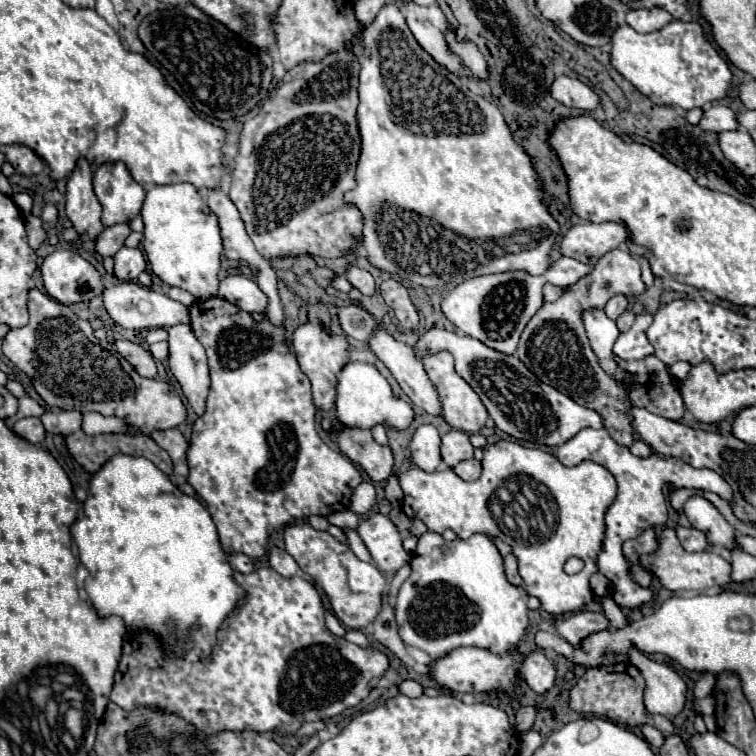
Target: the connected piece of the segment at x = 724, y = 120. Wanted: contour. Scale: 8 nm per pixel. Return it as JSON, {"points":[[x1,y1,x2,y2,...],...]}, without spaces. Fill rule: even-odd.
{"points":[[713,104,709,110,705,110,699,126,703,130,709,130,709,132,715,132,715,134,721,134,721,132,727,132,727,130,737,130,739,128,737,114,731,108,721,106,721,104]]}

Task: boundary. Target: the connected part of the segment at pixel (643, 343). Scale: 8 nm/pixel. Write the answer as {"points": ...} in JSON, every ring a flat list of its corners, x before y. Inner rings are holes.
{"points":[[639,314,629,332,621,334,613,346,613,352,623,360,639,360,653,354,653,346,649,344,645,330,653,322,653,314]]}

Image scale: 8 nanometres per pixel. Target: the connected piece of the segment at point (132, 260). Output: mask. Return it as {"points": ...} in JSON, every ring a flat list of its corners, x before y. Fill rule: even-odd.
{"points":[[123,246,113,258,115,258,115,276,119,280,137,280,137,276,147,268,145,256,139,248]]}

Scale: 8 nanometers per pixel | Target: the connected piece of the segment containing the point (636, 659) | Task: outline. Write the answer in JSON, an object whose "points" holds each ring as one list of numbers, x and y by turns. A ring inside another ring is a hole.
{"points":[[637,648,629,650,629,662,637,666,645,678,645,710,667,718,677,716,683,710,687,694,687,686,681,676,671,666,649,660]]}

